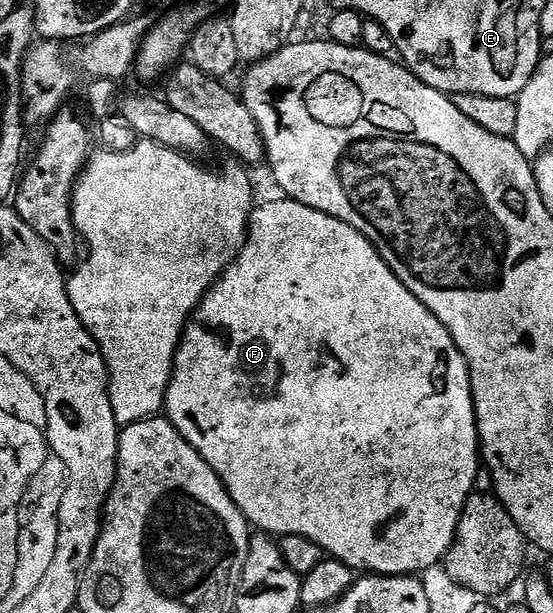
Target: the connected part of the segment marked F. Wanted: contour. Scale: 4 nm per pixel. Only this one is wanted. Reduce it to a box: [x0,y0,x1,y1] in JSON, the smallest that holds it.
[163,199,482,577]

